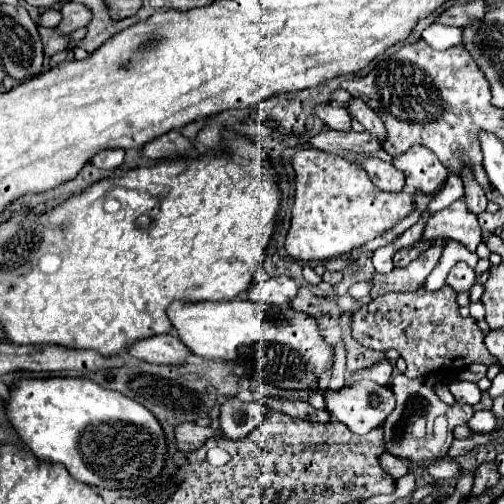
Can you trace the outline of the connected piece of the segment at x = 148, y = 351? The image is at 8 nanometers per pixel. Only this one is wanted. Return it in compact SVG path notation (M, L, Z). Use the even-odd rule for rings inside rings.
M153 335L139 339L125 349L129 355L155 365L181 365L191 355L175 335Z

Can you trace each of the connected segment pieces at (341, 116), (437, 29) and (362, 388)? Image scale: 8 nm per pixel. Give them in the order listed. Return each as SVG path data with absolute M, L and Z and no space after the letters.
M333 101L317 103L317 105L313 105L313 111L327 127L331 127L335 131L341 131L341 133L351 131L351 115L343 105L333 103Z
M433 23L433 25L429 25L421 33L421 39L429 47L447 49L447 47L453 47L453 45L459 45L461 43L461 29L457 29L457 27L445 27L441 23Z
M361 379L349 385L343 385L341 389L323 389L321 391L325 397L325 407L329 409L329 413L341 421L343 425L349 427L349 431L357 433L357 435L365 435L371 429L379 427L393 411L395 407L395 395L391 391L389 385L379 385L375 381L369 379Z

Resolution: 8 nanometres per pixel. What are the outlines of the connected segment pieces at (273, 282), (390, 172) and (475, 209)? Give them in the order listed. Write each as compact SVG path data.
M279 275L271 277L263 283L253 283L249 289L249 299L255 303L271 303L271 305L283 305L289 303L297 295L297 283L291 277Z
M363 157L361 159L361 167L367 171L367 175L371 177L371 181L377 187L383 187L385 191L401 191L401 187L405 185L403 171L395 169L387 161L373 159L373 157Z
M463 167L461 169L461 179L463 179L463 185L465 185L465 199L467 199L469 211L475 213L475 215L483 213L485 207L487 207L487 197L485 197L485 191L481 189L481 185L475 181L473 169Z

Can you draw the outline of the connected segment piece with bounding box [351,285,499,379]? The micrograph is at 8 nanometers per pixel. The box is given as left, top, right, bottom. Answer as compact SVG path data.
M443 285L439 291L425 291L423 287L405 293L389 293L359 307L351 319L351 335L357 343L373 349L397 349L407 361L405 375L409 379L427 377L435 371L445 371L455 359L463 359L463 367L471 363L499 365L497 359L485 351L483 333L473 317L461 317L455 301L455 291Z

